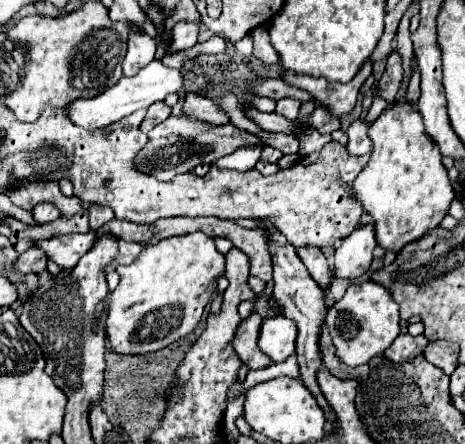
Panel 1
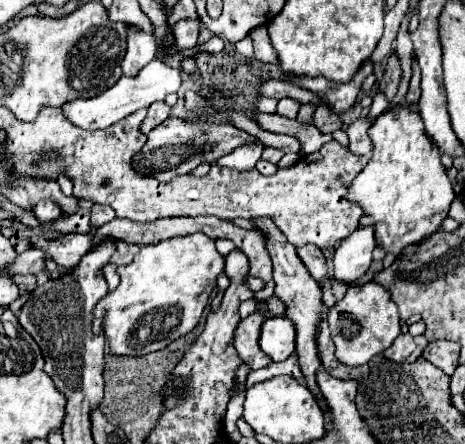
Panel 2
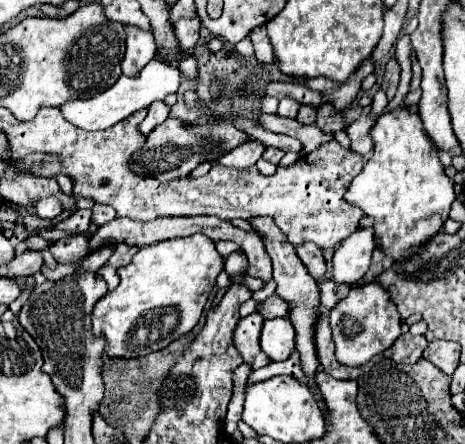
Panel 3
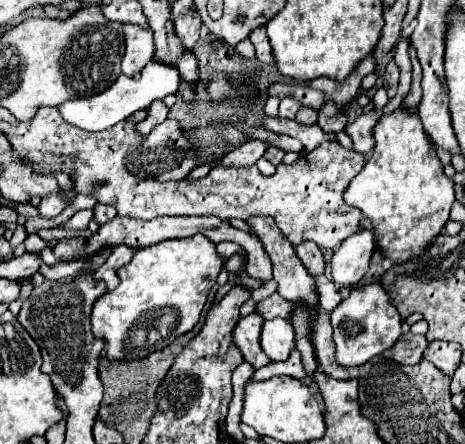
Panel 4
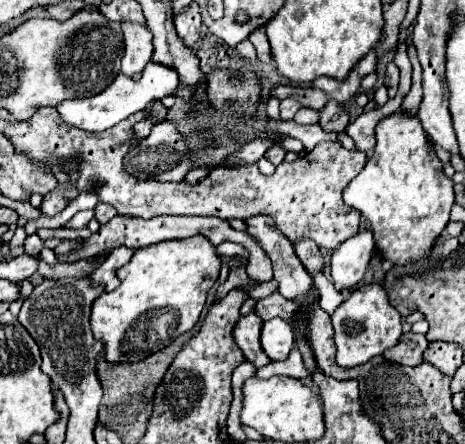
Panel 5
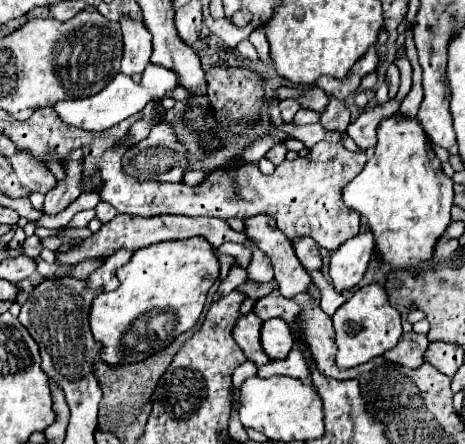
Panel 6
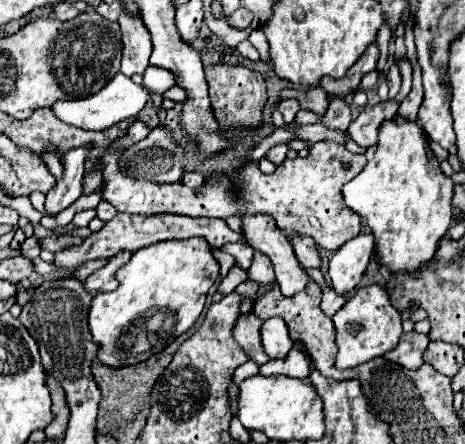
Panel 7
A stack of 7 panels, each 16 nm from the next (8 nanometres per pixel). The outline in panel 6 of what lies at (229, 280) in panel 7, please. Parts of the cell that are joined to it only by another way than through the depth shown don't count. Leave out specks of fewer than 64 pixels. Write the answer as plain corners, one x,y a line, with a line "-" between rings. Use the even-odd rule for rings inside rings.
237,266
233,267
230,269
228,276
219,285
217,293
220,297
224,297
239,285
246,283
248,280
247,272
244,268

